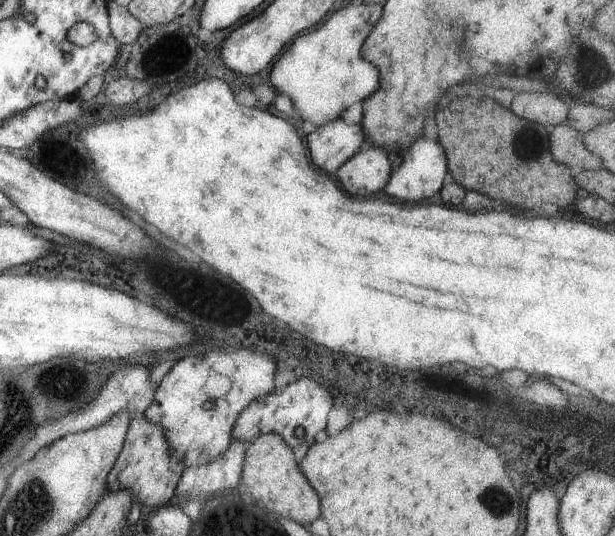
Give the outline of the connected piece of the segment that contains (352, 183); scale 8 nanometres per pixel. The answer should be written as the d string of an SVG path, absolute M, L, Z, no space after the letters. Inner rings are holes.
M360 149L335 172L340 188L350 196L370 196L383 190L391 173L390 155L384 149Z

